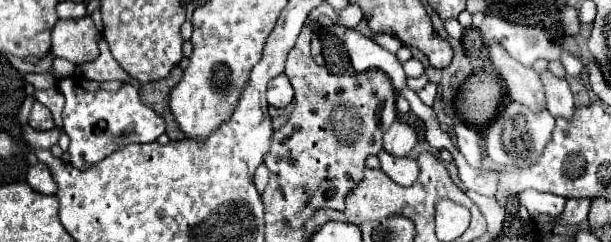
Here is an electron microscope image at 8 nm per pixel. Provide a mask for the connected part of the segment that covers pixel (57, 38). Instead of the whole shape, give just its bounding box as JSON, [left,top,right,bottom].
[51,16,99,64]

